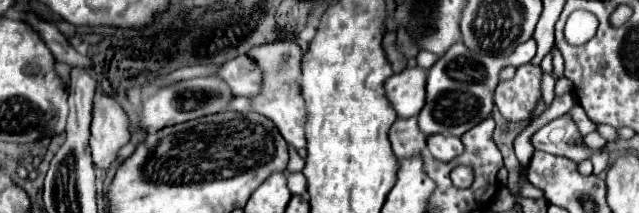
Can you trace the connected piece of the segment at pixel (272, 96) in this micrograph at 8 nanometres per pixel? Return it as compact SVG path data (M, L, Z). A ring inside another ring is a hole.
M290 40L272 42L266 46L258 46L258 50L250 50L250 56L262 66L262 72L264 72L262 94L252 98L252 110L270 118L288 144L292 144L294 148L304 148L306 146L306 134L304 134L306 106L304 106L304 100L298 92L300 58L302 58L298 44L290 42Z

